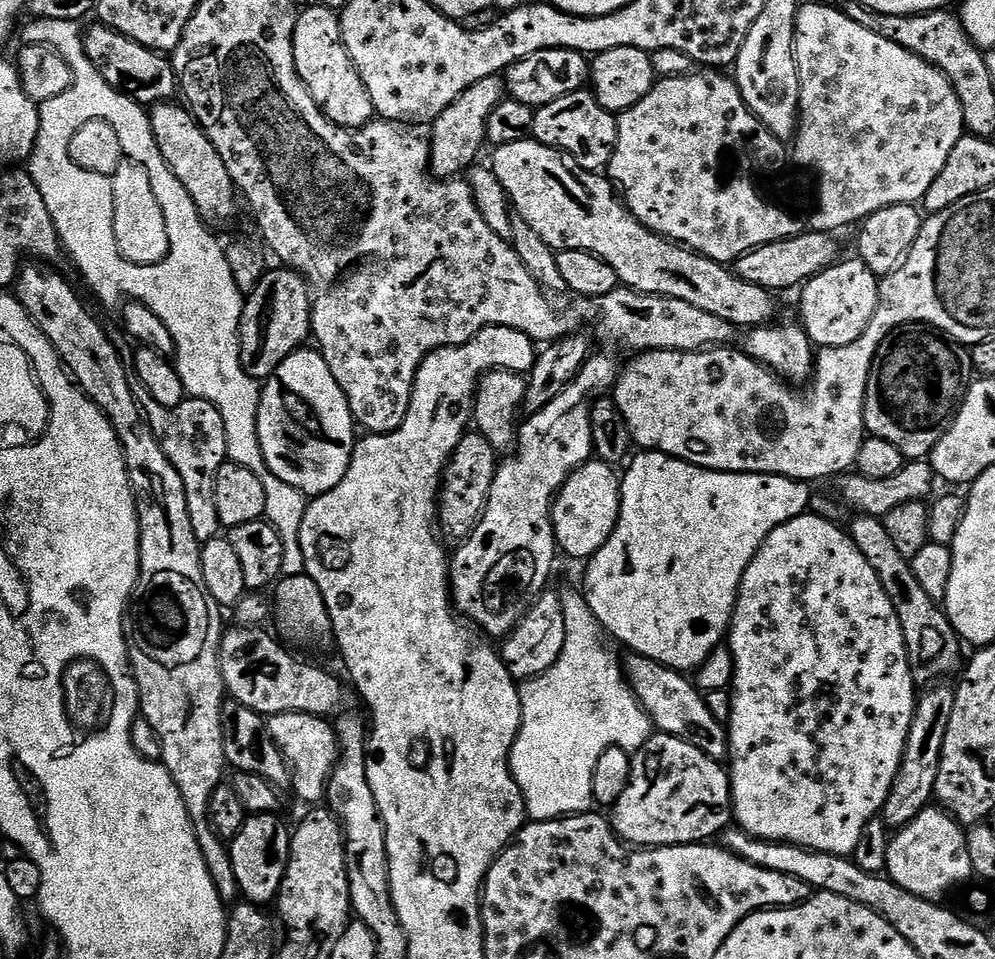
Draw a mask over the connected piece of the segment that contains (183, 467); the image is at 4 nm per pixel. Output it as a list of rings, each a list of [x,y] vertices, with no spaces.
[[[135,374],[129,375],[129,386],[136,401],[139,401],[147,424],[152,428],[166,458],[181,475],[194,537],[200,542],[217,539],[221,535],[222,525],[218,518],[218,505],[214,499],[214,482],[218,478],[218,470],[230,456],[230,437],[226,434],[226,426],[222,426],[219,407],[206,398],[188,398],[177,408],[167,408],[154,402],[154,398],[146,394],[142,378]]]

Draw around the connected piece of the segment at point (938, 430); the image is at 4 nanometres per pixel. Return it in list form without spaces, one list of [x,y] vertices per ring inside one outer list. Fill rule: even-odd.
[[[904,324],[901,328],[896,328],[882,342],[882,346],[878,346],[878,354],[872,363],[870,370],[870,382],[866,390],[866,402],[864,403],[864,426],[871,435],[882,438],[886,442],[890,442],[893,446],[898,446],[898,450],[903,454],[905,461],[923,460],[931,457],[934,446],[946,434],[946,430],[950,430],[950,426],[954,422],[954,418],[960,413],[960,404],[964,400],[965,394],[968,392],[968,386],[974,379],[972,371],[972,353],[965,345],[947,337],[943,332],[937,332],[936,329],[928,327],[926,324]]]

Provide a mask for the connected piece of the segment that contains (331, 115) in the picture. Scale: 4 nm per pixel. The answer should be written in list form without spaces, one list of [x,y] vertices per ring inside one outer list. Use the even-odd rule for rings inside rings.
[[[323,6],[308,8],[305,12],[303,9],[296,18],[292,45],[298,78],[302,78],[310,98],[314,98],[314,102],[331,124],[340,128],[361,128],[374,119],[374,102],[358,70],[352,65],[342,38],[340,17],[333,9]]]

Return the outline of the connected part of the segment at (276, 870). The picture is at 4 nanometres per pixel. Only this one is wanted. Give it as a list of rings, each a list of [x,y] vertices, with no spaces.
[[[258,812],[249,815],[242,830],[230,841],[230,851],[234,862],[234,878],[238,878],[241,897],[247,903],[268,906],[280,893],[282,878],[286,874],[290,854],[289,825],[279,820],[279,815],[271,812]]]

